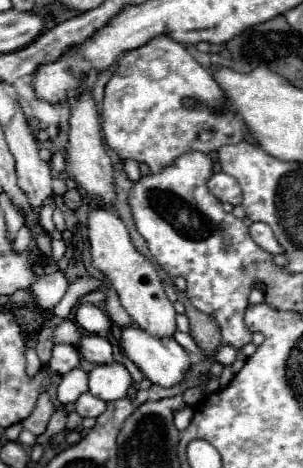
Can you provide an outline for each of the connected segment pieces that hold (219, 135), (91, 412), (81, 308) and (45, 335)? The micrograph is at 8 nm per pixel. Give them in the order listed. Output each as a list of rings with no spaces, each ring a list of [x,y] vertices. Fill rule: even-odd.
[[[161,34],[151,38],[147,44],[121,54],[115,72],[105,86],[105,100],[101,108],[105,142],[119,154],[121,160],[133,158],[137,162],[145,162],[151,168],[151,172],[161,172],[165,166],[169,166],[169,162],[175,162],[181,154],[189,150],[201,150],[205,154],[211,154],[225,144],[235,144],[243,140],[245,124],[239,116],[235,116],[233,112],[215,114],[211,110],[213,106],[221,106],[221,104],[225,104],[225,94],[213,80],[211,72],[203,68],[185,50],[183,44]],[[183,98],[193,98],[199,102],[199,106],[185,108],[181,104]]]
[[[85,392],[79,396],[79,400],[75,402],[75,410],[83,416],[83,418],[97,418],[105,412],[107,402],[101,398],[95,398],[91,392]]]
[[[79,304],[77,306],[77,314],[75,314],[75,322],[85,330],[85,332],[91,332],[91,334],[99,334],[99,336],[105,336],[111,328],[111,320],[109,316],[93,306],[93,304]]]
[[[61,318],[47,320],[47,322],[43,324],[43,328],[39,330],[39,334],[37,334],[37,346],[35,346],[35,350],[37,350],[37,356],[39,356],[41,364],[43,364],[43,368],[47,368],[47,362],[51,360],[51,348],[53,348],[51,328],[57,326],[57,322],[61,322]]]

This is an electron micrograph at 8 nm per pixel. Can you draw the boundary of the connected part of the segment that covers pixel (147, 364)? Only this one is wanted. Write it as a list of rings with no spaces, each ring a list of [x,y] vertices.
[[[125,328],[121,332],[121,346],[131,362],[137,364],[137,368],[149,378],[153,384],[159,384],[163,388],[171,388],[183,382],[187,370],[191,368],[191,358],[189,354],[171,338],[153,338],[151,334],[145,334],[141,328]]]

